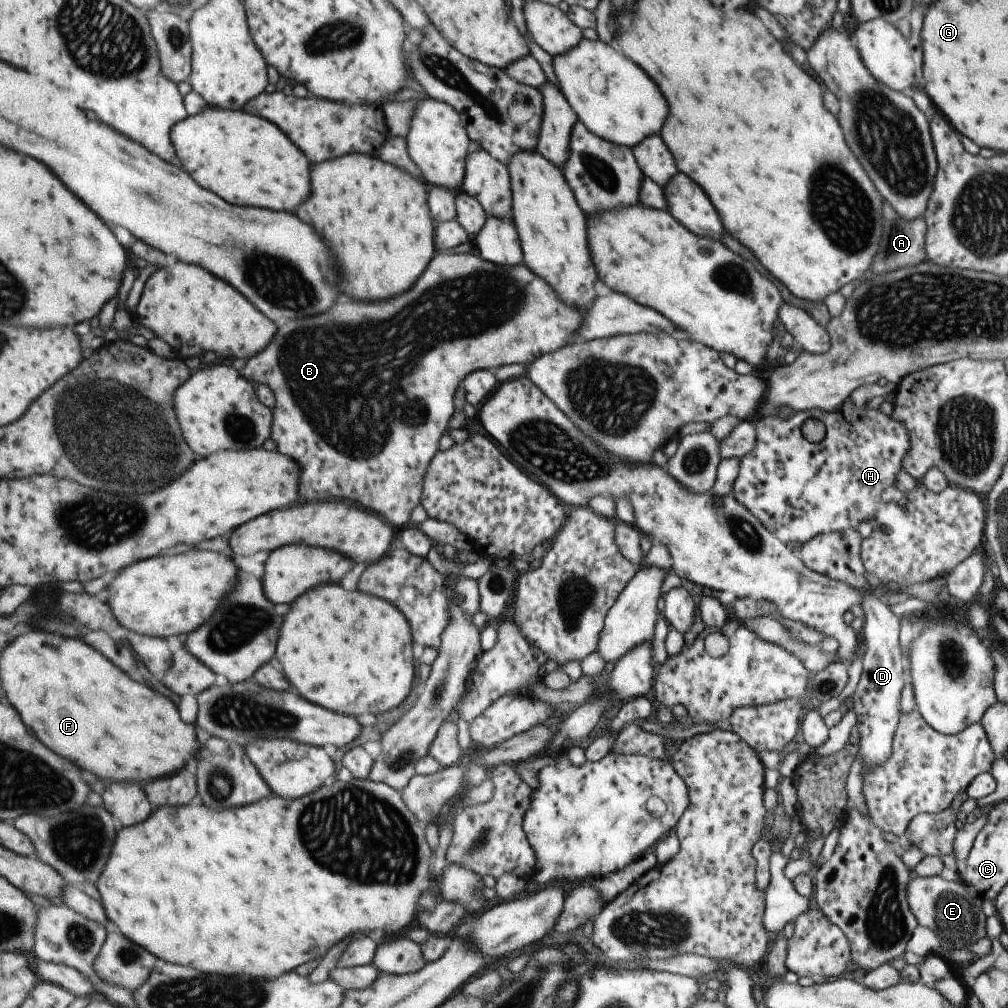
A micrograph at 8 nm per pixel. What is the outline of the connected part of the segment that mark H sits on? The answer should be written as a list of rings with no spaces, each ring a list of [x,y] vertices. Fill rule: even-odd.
[[[848,398],[831,412],[805,410],[785,418],[763,417],[755,423],[753,448],[737,460],[737,476],[731,494],[765,530],[790,548],[795,544],[803,545],[817,534],[841,532],[845,528],[857,530],[862,521],[874,522],[871,532],[883,530],[899,522],[897,504],[905,504],[905,492],[897,490],[895,476],[903,469],[901,460],[907,450],[909,436],[899,420],[885,416],[879,408],[855,406]],[[806,419],[817,419],[825,426],[825,437],[818,444],[807,442],[801,434],[801,425]]]

